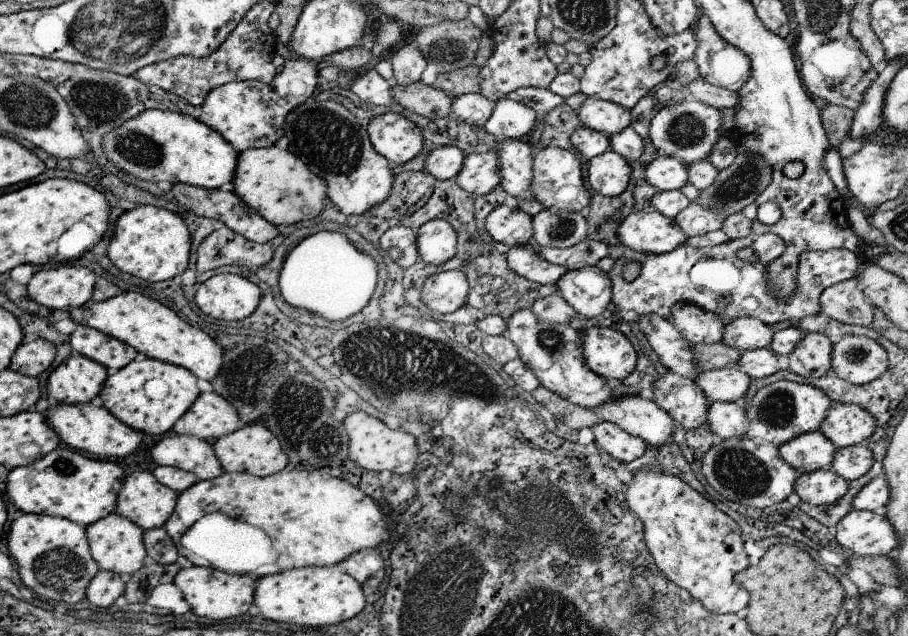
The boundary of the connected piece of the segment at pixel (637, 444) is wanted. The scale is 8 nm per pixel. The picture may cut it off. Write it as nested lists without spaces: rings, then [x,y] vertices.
[[[608,421],[595,424],[591,427],[594,433],[594,442],[602,445],[602,448],[612,456],[625,462],[632,462],[640,458],[646,450],[647,443],[641,438],[628,434],[625,430]]]

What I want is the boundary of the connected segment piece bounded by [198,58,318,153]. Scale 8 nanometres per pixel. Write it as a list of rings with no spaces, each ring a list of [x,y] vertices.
[[[286,59],[284,67],[272,79],[272,82],[232,81],[216,87],[201,104],[198,120],[222,134],[240,153],[251,149],[271,147],[280,140],[280,137],[284,136],[286,132],[284,124],[286,124],[288,114],[306,102],[309,96],[312,96],[312,92],[316,88],[316,63],[318,61],[312,59]]]

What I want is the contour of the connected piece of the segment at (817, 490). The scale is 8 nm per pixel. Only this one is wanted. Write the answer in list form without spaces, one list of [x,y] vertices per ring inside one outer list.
[[[830,468],[798,474],[793,492],[802,501],[811,505],[832,504],[848,488],[849,482],[838,476]]]

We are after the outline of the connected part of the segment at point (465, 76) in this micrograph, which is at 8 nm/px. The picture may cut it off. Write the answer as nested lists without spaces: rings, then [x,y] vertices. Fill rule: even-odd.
[[[470,63],[468,66],[455,71],[440,72],[432,86],[452,98],[464,93],[478,93],[479,70],[480,68]]]

